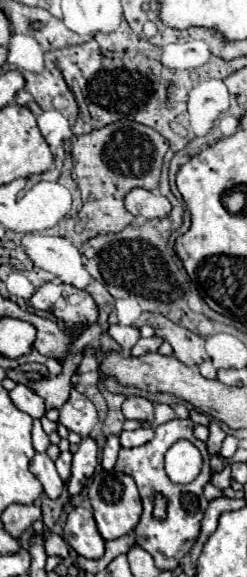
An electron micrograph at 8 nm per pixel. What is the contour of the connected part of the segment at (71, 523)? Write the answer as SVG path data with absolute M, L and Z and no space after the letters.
M76 507L70 511L64 527L64 539L78 555L86 559L100 559L104 555L104 539L96 529L92 511L86 507Z

